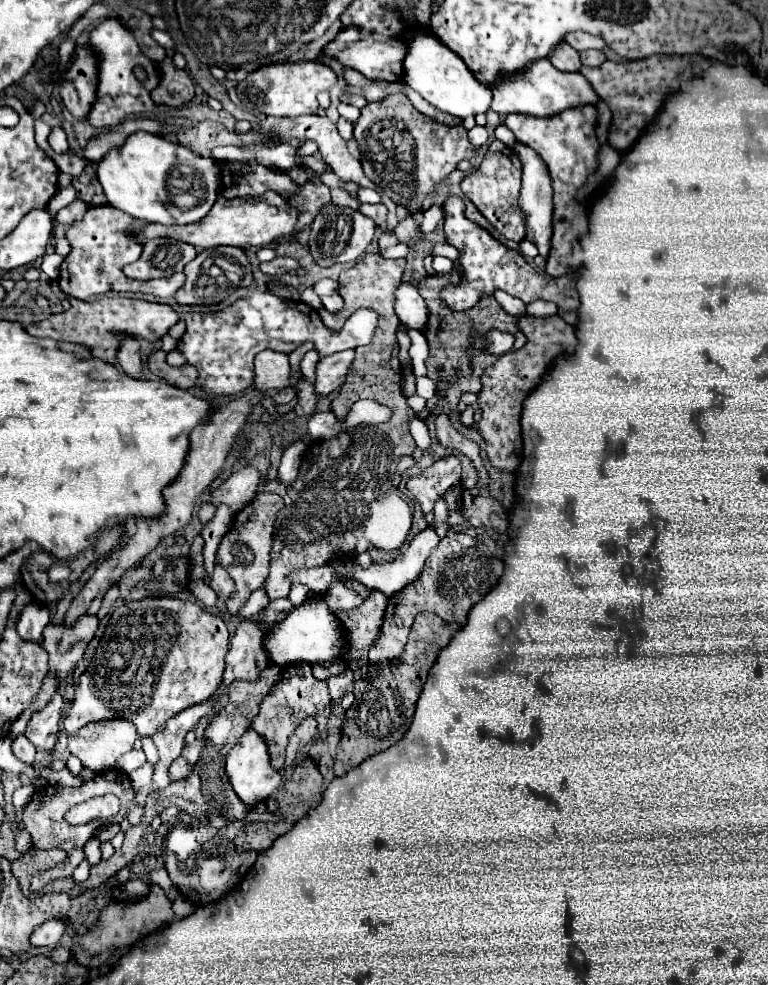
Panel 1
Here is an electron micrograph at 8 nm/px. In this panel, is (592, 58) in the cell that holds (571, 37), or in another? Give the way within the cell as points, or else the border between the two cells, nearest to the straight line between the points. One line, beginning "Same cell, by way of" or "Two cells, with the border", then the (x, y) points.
Two cells, with the border (579, 53), (591, 49), (602, 50)

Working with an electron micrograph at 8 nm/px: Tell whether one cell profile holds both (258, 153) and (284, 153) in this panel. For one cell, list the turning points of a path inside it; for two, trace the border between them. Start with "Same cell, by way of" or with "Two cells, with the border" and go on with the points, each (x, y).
Same cell, by way of (271, 155)

